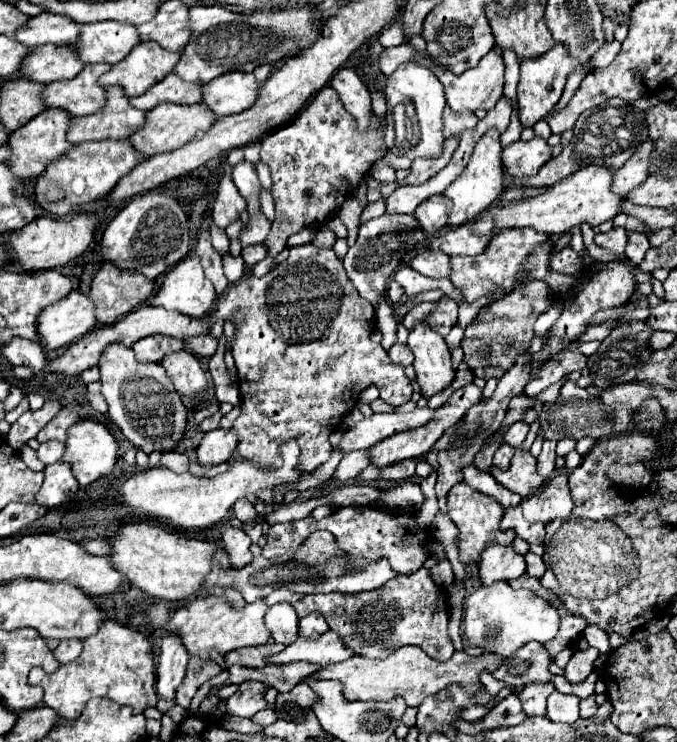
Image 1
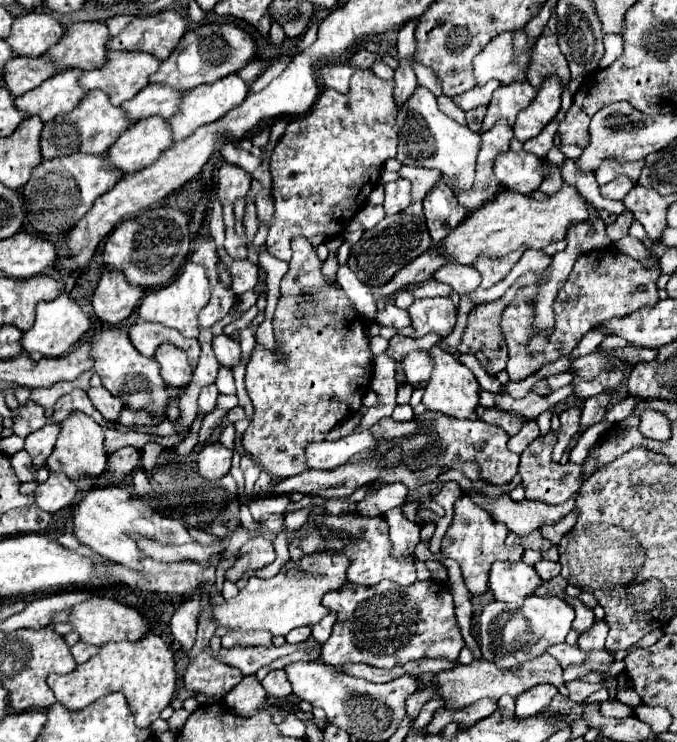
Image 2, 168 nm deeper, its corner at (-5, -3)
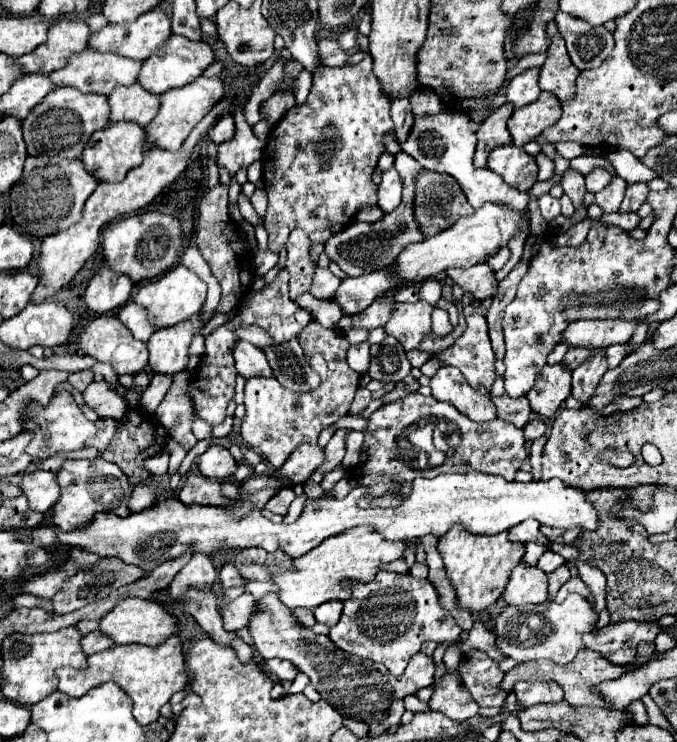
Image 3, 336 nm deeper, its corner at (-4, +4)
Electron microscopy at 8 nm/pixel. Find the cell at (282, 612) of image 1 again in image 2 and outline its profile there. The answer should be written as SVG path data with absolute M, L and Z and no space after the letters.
M298 626L298 628L294 628L292 632L286 634L286 642L288 644L300 644L300 642L306 642L310 636L312 636L310 626Z

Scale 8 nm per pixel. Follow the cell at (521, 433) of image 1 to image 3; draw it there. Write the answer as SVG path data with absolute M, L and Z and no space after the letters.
M531 419L531 421L525 425L525 429L523 429L527 441L533 441L533 439L545 435L545 431L547 431L547 427L545 427L545 423L543 423L541 419Z

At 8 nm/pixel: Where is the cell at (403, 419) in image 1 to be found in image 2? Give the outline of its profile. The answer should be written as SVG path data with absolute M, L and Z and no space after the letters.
M370 430L354 432L342 440L336 442L312 442L306 446L306 464L308 468L320 468L330 470L346 464L354 454L366 448L376 448L378 442L370 434Z

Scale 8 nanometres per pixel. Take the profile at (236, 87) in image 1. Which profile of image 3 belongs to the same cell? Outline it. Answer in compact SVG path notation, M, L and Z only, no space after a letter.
M197 77L193 83L179 87L179 89L169 89L161 95L161 109L153 123L145 127L149 133L149 145L159 145L169 151L181 149L183 141L189 137L193 127L219 103L225 95L225 83L221 77Z

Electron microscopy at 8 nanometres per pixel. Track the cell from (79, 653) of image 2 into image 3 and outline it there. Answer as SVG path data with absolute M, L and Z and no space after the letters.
M91 631L91 633L87 633L87 635L81 637L81 647L83 647L85 655L99 653L99 651L107 649L109 645L115 645L115 643L109 637L105 637L103 633L99 633L99 631Z

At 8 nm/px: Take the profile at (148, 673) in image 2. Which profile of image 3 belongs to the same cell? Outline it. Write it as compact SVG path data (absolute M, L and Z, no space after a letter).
M171 635L157 647L149 645L113 645L103 653L95 653L87 657L89 667L83 671L73 667L61 667L55 674L58 677L58 690L69 697L83 697L95 685L113 681L117 683L131 699L133 699L133 717L139 725L149 725L157 721L161 705L165 705L173 693L185 689L187 685L187 671L185 671L185 657L181 651L181 641L177 635Z

